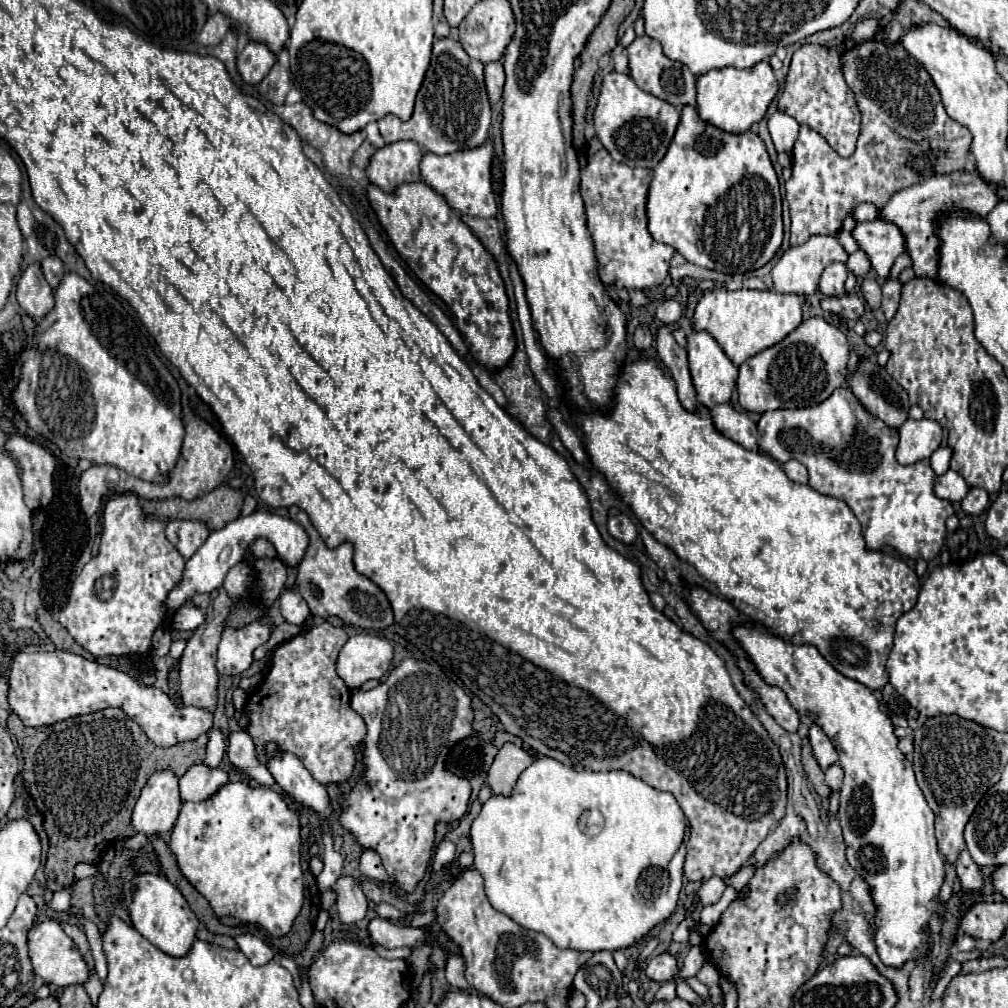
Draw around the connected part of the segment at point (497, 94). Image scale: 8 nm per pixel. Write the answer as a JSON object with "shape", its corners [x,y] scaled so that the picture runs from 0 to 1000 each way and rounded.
{"shape":[[[484,62],[480,67],[482,73],[482,89],[484,89],[484,97],[488,103],[492,103],[498,97],[498,87],[500,87],[500,67],[498,62]]]}

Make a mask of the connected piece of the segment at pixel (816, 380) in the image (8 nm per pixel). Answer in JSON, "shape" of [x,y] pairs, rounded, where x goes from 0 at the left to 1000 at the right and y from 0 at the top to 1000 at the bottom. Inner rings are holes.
{"shape":[[[815,315],[798,317],[776,339],[756,347],[732,363],[732,401],[740,409],[802,405],[819,397],[839,379],[843,343],[839,333]]]}

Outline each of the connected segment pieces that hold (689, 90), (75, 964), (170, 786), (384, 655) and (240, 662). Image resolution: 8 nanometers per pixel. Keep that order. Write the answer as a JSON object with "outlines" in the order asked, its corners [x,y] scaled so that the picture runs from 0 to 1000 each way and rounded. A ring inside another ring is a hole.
{"outlines":[[[[637,36],[637,38],[631,38],[625,46],[623,46],[623,58],[625,58],[625,75],[629,77],[629,81],[649,93],[651,97],[667,103],[667,105],[688,105],[690,101],[690,75],[683,69],[683,65],[679,65],[677,62],[667,62],[659,52],[657,52],[657,46],[655,42],[643,38],[643,36]]],[[[44,913],[40,917],[34,917],[28,925],[28,944],[34,958],[34,966],[40,968],[46,976],[54,976],[58,980],[69,978],[69,976],[83,976],[87,970],[87,958],[79,950],[73,935],[65,929],[62,919],[56,913]]],[[[171,764],[153,766],[135,794],[131,819],[141,827],[165,827],[173,821],[181,794],[177,770]]],[[[356,628],[347,631],[335,649],[333,667],[347,685],[365,675],[379,673],[389,657],[389,639],[379,630]]],[[[258,615],[248,617],[242,623],[224,623],[220,629],[220,637],[216,641],[216,657],[214,657],[216,667],[226,669],[226,671],[236,671],[236,669],[244,667],[252,657],[252,651],[250,651],[252,645],[268,633],[268,627],[270,627],[270,617],[262,619]]]]}

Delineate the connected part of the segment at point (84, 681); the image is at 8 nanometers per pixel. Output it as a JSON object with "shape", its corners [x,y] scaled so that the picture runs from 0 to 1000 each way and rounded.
{"shape":[[[52,645],[52,647],[18,647],[10,663],[8,679],[10,704],[24,716],[24,720],[50,720],[81,708],[91,708],[105,702],[121,702],[135,714],[145,730],[155,740],[171,740],[175,736],[192,734],[196,728],[205,727],[211,720],[211,707],[200,702],[173,700],[167,688],[153,681],[141,681],[127,669],[101,661],[83,651]]]}

